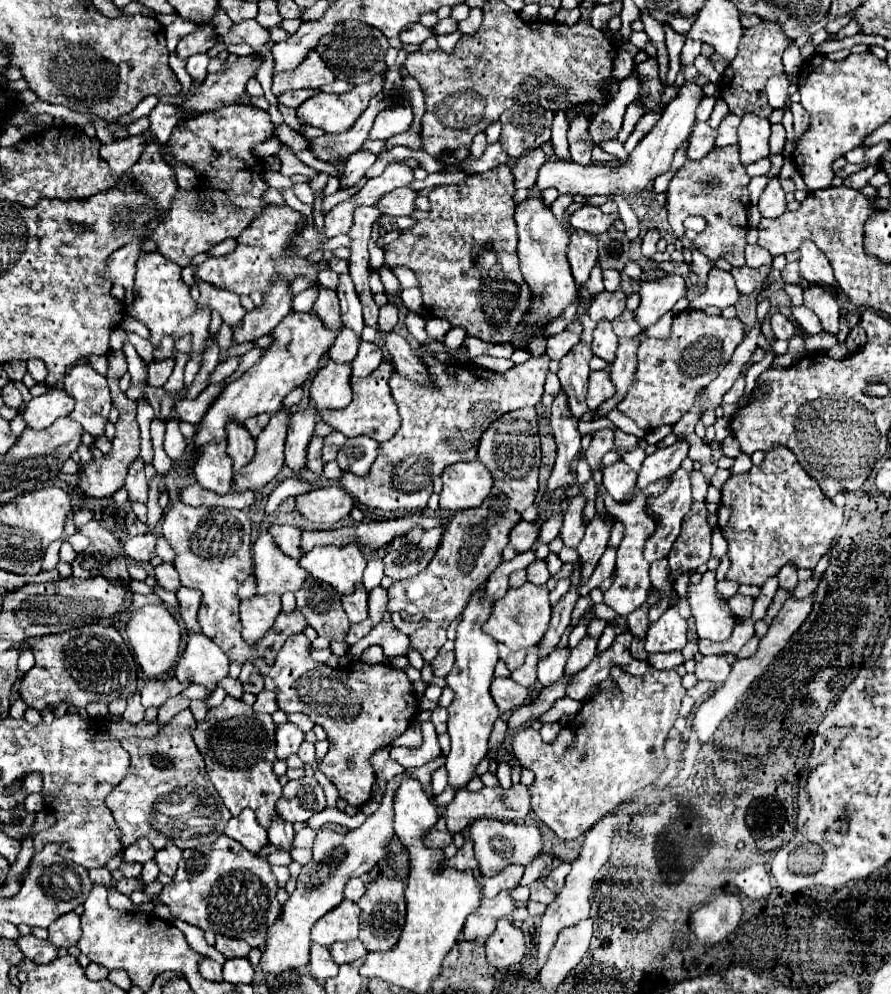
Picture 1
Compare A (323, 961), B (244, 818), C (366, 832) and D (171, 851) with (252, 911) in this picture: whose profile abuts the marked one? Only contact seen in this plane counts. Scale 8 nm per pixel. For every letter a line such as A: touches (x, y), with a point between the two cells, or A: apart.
A: apart
B: touches (239, 843)
C: touches (270, 927)
D: touches (178, 864)

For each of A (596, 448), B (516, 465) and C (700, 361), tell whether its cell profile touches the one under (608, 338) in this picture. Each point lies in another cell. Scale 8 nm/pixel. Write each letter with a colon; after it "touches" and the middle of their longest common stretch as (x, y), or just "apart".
A: apart
B: apart
C: apart

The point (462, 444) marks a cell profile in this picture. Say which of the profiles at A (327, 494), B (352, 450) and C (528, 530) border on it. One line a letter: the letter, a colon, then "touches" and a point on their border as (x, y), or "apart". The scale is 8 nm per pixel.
A: touches (349, 493)
B: touches (370, 468)
C: apart

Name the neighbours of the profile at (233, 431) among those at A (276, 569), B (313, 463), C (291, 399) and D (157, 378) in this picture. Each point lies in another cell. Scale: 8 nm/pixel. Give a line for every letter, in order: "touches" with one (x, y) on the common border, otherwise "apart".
A: apart
B: apart
C: apart
D: apart

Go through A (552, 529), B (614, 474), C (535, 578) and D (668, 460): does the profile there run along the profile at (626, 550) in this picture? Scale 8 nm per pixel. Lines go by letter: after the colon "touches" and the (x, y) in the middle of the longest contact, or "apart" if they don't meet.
A: apart
B: touches (613, 497)
C: apart
D: touches (653, 482)

